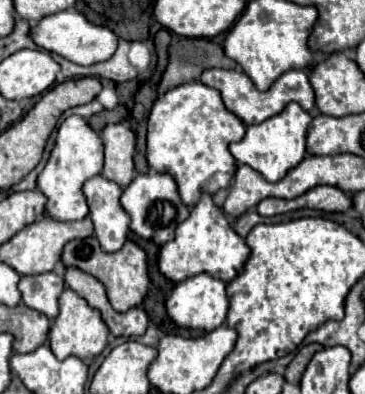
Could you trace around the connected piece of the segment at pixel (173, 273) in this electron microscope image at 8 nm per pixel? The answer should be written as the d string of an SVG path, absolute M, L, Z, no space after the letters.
M205 194L201 196L199 204L191 210L191 216L177 226L175 238L161 248L159 270L173 282L181 282L187 280L189 276L197 276L197 272L209 272L219 280L231 282L241 274L249 258L249 252L251 250L245 244L245 238L237 236L237 232L229 226L225 212L219 206L215 206L213 196Z

